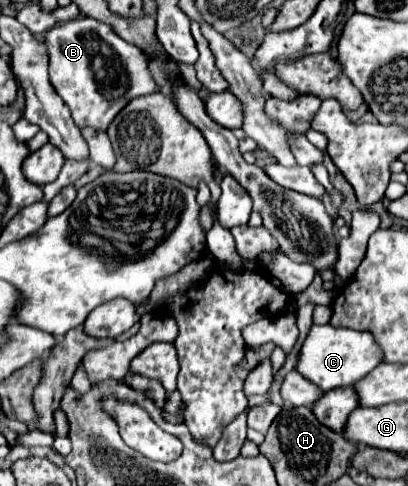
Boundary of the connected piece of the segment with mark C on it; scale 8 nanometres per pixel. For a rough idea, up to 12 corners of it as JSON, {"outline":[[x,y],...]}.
{"outline":[[312,325],[296,371],[322,391],[382,361],[370,333]]}

